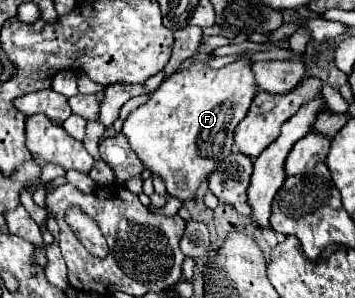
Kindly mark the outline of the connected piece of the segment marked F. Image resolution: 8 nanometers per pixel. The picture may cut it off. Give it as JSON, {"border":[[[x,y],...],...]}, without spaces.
{"border":[[[208,37],[200,43],[198,59],[192,67],[162,81],[152,97],[128,115],[122,133],[152,175],[160,175],[168,193],[182,203],[192,201],[200,183],[230,155],[232,135],[240,119],[248,113],[252,97],[258,93],[250,61],[240,59],[224,69],[208,69],[206,59],[212,49],[228,45],[226,37]]]}

